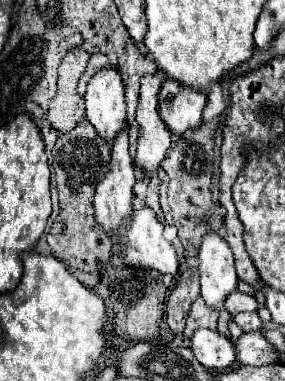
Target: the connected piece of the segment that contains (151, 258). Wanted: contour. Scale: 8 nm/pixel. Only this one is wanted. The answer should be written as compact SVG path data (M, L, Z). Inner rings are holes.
M137 208L133 212L131 228L123 232L127 236L127 262L131 266L141 264L161 274L179 274L179 260L175 248L163 238L163 224L155 218L151 208Z

